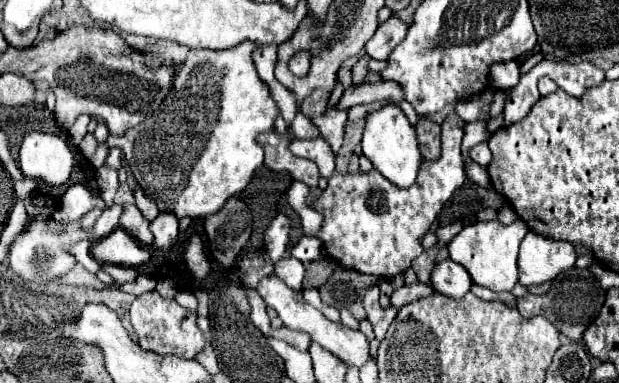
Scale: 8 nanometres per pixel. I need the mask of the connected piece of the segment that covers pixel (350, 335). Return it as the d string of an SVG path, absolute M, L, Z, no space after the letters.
M276 275L266 277L258 283L257 292L263 298L268 307L274 308L278 317L284 321L284 327L294 329L294 331L304 331L312 337L314 343L318 343L320 347L328 349L332 355L336 355L338 359L342 359L346 365L356 365L362 367L364 361L368 359L368 341L360 331L354 331L350 327L344 327L342 323L332 323L328 321L318 309L310 307L304 299L300 291L292 291L288 289Z

